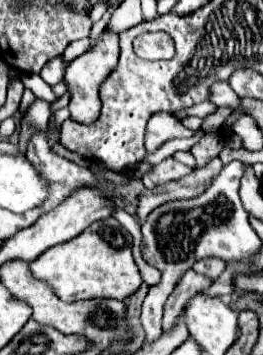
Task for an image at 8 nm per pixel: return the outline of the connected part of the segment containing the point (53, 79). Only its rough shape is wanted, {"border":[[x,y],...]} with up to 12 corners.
{"border":[[55,58],[41,70],[41,76],[49,86],[63,80],[65,62]]}

